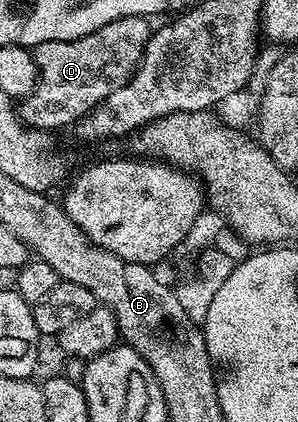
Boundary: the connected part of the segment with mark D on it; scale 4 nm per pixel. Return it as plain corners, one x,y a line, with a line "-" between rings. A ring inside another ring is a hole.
123,17
73,41
47,41
35,45
40,77
32,94
19,102
21,121
32,129
45,131
75,126
136,74
152,31
149,18

